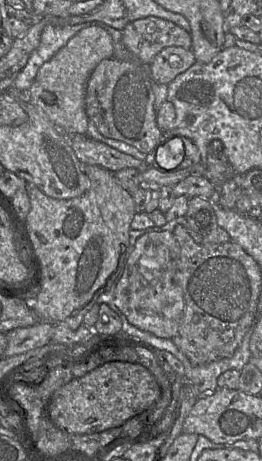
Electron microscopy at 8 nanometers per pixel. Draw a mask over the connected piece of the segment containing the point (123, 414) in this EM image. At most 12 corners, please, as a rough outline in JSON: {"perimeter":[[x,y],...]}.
{"perimeter":[[112,361],[48,403],[69,434],[119,427],[150,409],[160,386],[139,363]]}

